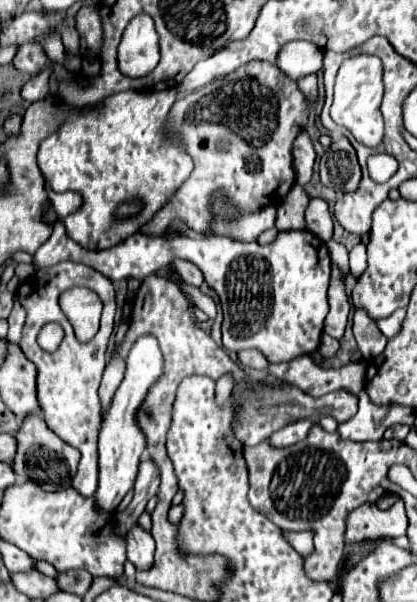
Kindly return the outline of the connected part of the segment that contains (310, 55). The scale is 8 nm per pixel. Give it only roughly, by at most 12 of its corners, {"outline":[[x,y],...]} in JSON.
{"outline":[[291,41],[276,65],[290,79],[318,73],[324,52],[307,41]]}

